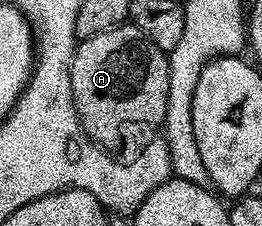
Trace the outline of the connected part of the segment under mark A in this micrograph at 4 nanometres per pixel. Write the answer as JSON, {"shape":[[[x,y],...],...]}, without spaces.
{"shape":[[[129,21],[116,27],[83,38],[75,46],[70,76],[72,97],[78,110],[78,119],[86,130],[86,136],[103,149],[114,149],[122,135],[129,131],[142,131],[145,127],[161,128],[168,109],[168,73],[170,60],[143,31]]]}

